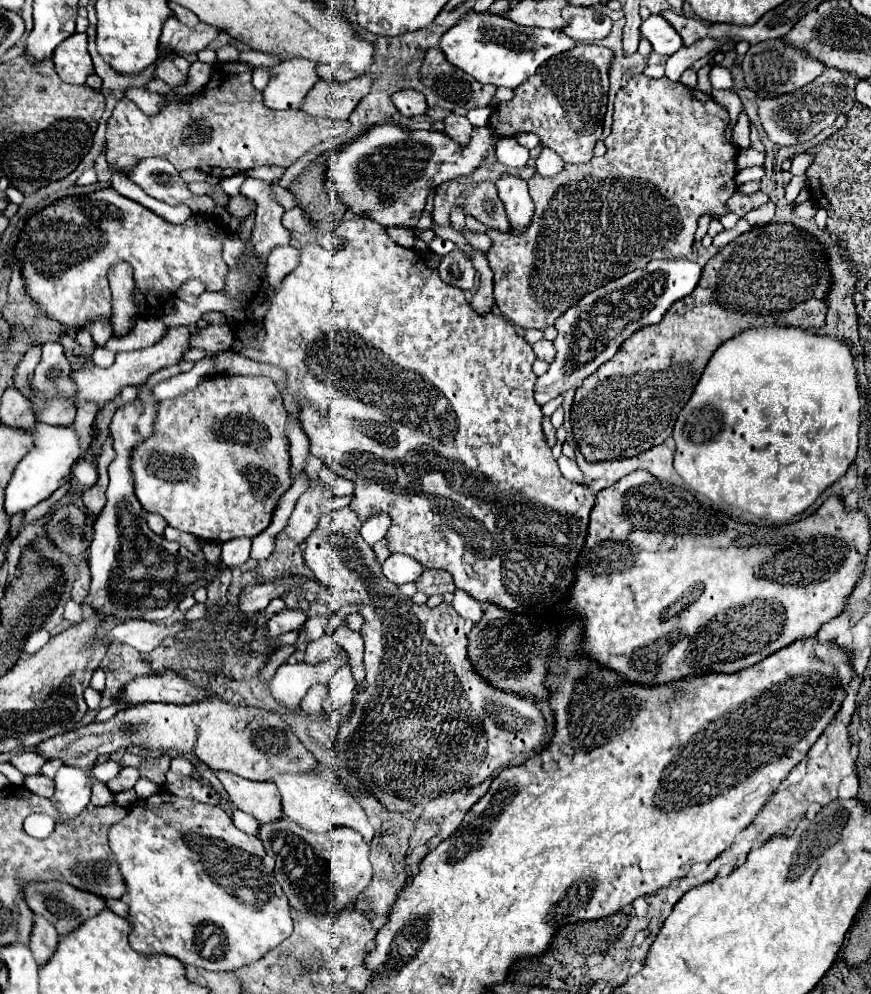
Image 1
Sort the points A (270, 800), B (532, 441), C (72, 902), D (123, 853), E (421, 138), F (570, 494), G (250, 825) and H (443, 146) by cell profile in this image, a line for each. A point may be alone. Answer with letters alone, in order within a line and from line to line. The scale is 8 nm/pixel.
A
B F
C
D
E H
G

